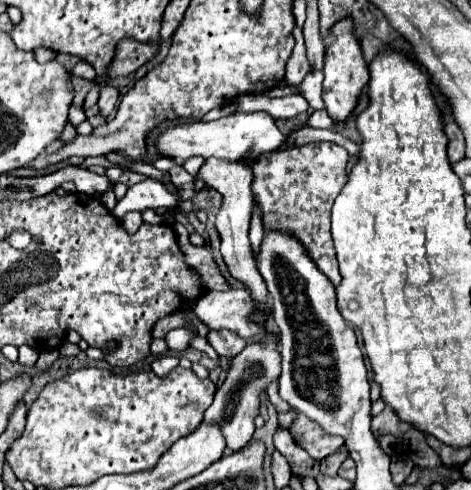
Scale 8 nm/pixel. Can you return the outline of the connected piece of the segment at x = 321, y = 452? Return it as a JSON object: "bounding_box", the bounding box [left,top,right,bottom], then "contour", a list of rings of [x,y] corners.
{"bounding_box":[289,412,343,462],"contour":[[[297,412],[289,432],[293,436],[293,442],[301,446],[303,450],[307,450],[307,454],[315,458],[317,462],[321,462],[323,458],[327,458],[329,454],[333,454],[335,450],[343,446],[341,436],[331,436],[331,434],[321,432],[321,428],[317,428],[317,424],[313,424],[301,412]]]}

